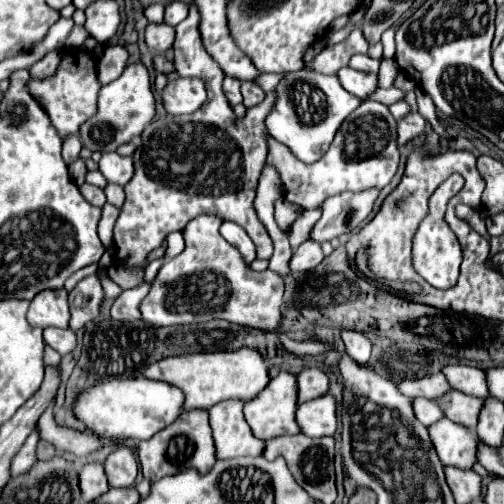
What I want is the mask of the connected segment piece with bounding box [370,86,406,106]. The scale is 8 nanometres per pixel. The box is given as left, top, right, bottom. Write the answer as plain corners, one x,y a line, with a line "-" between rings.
392,86
392,88
388,88
388,90
382,90
382,88
380,88
380,92
378,92
376,96
370,96
370,98
390,106
390,104
394,104
394,102
400,102
400,100
404,100
404,96
406,96
406,94
404,94
400,88

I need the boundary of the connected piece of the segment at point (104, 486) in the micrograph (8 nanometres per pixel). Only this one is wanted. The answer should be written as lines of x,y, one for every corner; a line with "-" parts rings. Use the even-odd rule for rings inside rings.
94,462
94,464
84,464
80,470
80,490
84,496
84,502
96,500
100,494
108,492
108,482
104,474
104,466

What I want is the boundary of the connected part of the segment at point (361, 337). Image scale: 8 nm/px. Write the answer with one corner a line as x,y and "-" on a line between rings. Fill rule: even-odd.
342,330
340,336
342,336
342,342
344,342
344,346
346,346
346,352
348,352
356,362
368,362
372,344
370,344
370,340
368,340
368,336
366,336
364,332

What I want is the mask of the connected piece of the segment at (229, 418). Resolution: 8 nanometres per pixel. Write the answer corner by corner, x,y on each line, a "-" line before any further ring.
224,400
210,408
210,426
218,458
262,456
264,452
264,440
252,436
242,414
242,404
242,400

